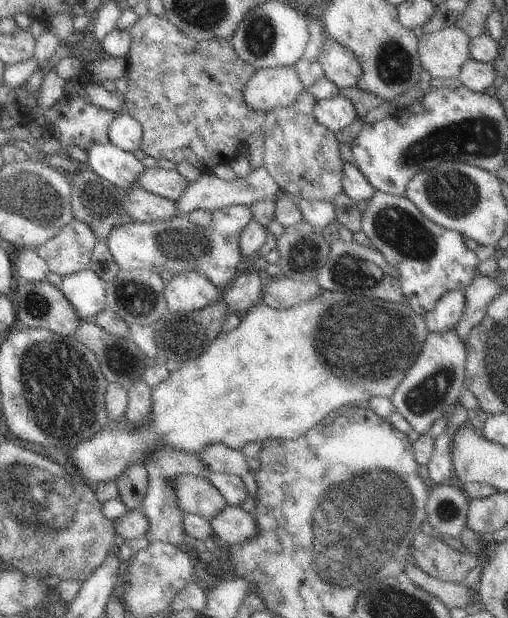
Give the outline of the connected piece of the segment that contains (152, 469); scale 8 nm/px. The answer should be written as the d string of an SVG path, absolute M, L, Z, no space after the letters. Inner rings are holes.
M154 448L154 452L148 454L148 458L146 458L145 468L148 472L149 486L140 509L150 524L146 538L149 543L159 541L180 546L184 541L184 514L186 512L182 508L178 508L178 504L176 504L178 498L172 488L172 480L188 474L207 478L210 475L210 468L198 456L180 452L176 448L158 448L158 450Z

